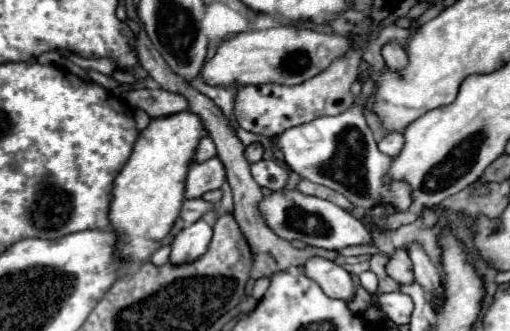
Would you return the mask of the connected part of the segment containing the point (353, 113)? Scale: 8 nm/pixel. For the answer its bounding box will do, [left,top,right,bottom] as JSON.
[271,75,411,209]

